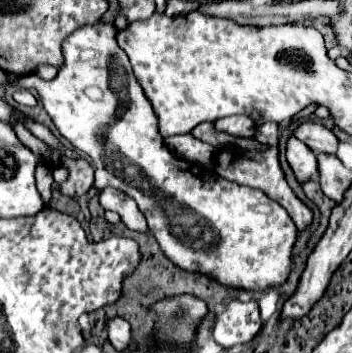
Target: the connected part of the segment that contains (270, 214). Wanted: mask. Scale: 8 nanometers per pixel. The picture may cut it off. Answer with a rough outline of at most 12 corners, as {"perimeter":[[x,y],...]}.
{"perimeter":[[111,22],[33,74],[97,188],[179,268],[285,284],[297,228],[261,190],[165,146]]}

